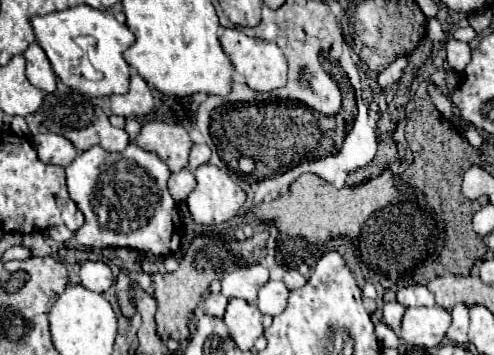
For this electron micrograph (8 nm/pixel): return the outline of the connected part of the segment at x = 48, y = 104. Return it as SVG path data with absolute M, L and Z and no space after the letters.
M62 82L58 84L58 90L54 94L46 94L46 100L40 106L40 112L44 116L44 124L50 132L68 138L82 152L96 146L96 144L108 152L122 152L130 144L128 134L122 128L114 128L108 122L108 116L102 112L102 108L94 106L90 102L90 98L82 98L82 94L64 86Z

